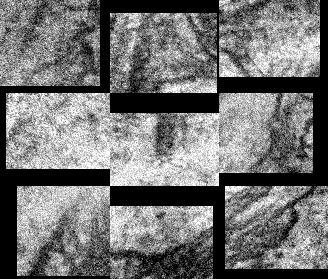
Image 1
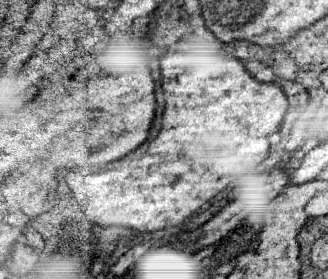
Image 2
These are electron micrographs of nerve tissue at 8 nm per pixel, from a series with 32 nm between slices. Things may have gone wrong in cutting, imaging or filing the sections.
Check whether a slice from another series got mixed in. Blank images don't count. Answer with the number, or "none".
none

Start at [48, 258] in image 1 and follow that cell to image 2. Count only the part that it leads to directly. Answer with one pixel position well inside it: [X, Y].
[22, 261]

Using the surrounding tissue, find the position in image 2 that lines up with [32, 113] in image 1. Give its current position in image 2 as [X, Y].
[27, 123]

